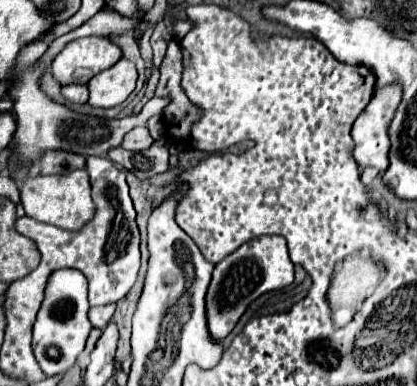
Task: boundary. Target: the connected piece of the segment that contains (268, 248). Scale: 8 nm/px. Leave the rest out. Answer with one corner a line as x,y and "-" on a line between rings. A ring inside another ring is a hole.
256,237
232,255
222,259
212,273
212,283
208,287
208,323
212,339
224,339
238,319
244,315
248,305
260,295
288,287
294,281
294,263
288,253
288,243
284,237

